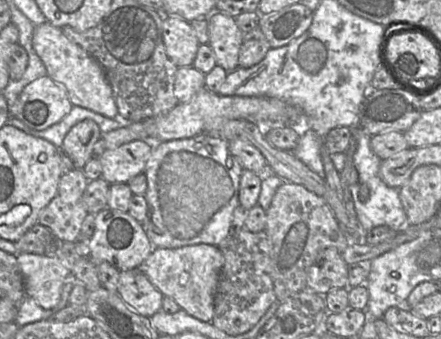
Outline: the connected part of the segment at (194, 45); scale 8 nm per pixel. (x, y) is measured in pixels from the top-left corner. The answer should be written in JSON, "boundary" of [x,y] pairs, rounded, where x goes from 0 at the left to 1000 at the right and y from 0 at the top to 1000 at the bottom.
{"boundary":[[[372,47],[367,106],[379,165],[404,201],[438,192],[454,127],[429,65]]]}

